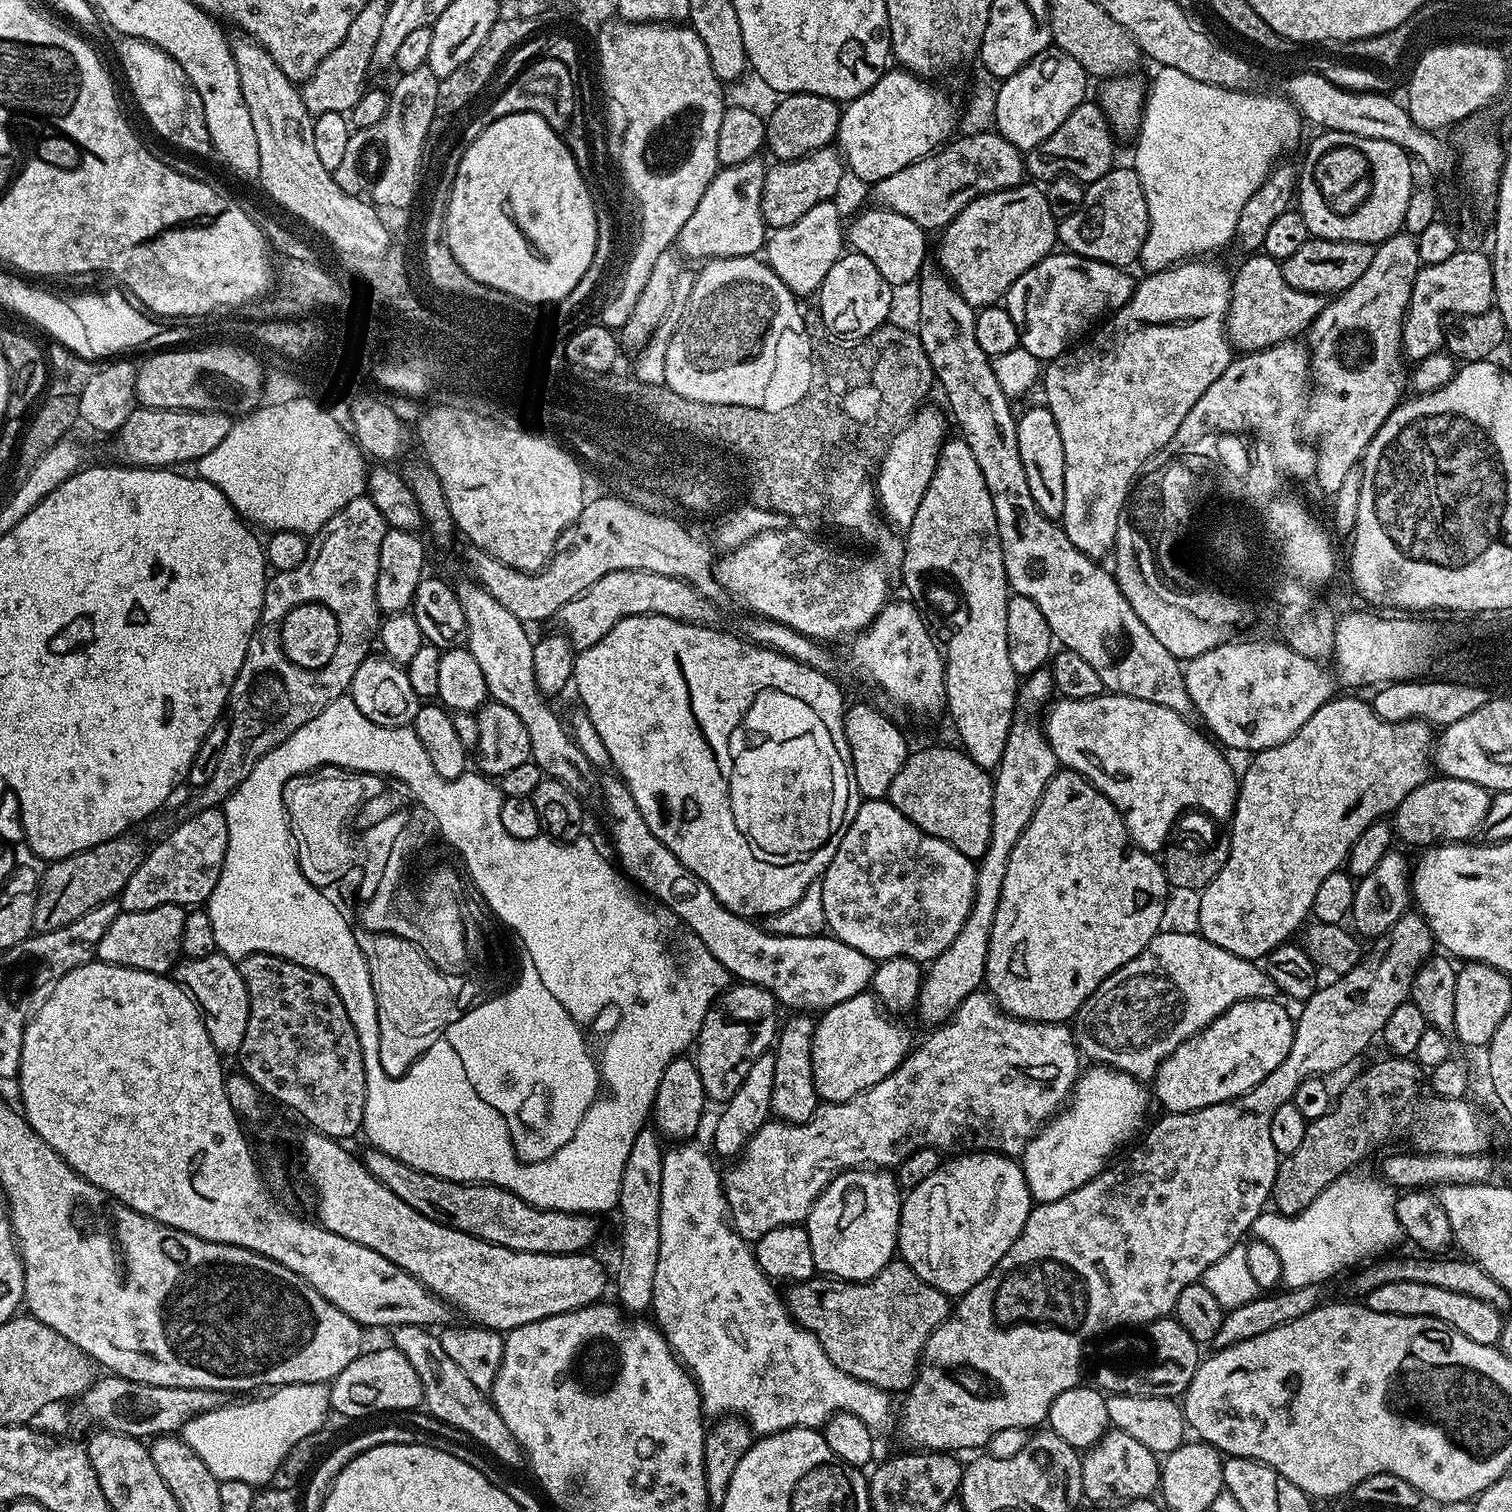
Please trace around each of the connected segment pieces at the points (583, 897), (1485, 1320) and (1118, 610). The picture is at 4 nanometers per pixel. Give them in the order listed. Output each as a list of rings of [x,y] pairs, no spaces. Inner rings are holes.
[[[345,694],[345,695],[343,695],[343,696],[339,696],[339,698],[338,698],[338,699],[336,699],[336,700],[335,700],[335,701],[334,701],[334,702],[330,702],[330,706],[326,706],[326,710],[322,710],[322,714],[318,714],[318,715],[317,715],[317,716],[315,716],[315,717],[314,717],[314,718],[310,718],[310,722],[306,722],[306,726],[298,726],[298,730],[294,730],[294,734],[290,734],[290,738],[289,738],[289,739],[288,739],[288,740],[287,740],[287,741],[286,741],[286,742],[282,742],[282,743],[281,743],[281,744],[279,744],[279,745],[278,745],[278,746],[274,746],[274,750],[270,750],[270,751],[269,751],[269,752],[267,752],[267,753],[266,753],[266,754],[265,754],[265,756],[264,756],[264,757],[262,757],[262,759],[260,759],[260,760],[259,760],[259,761],[258,761],[258,762],[257,762],[257,764],[256,764],[256,765],[255,765],[255,766],[254,766],[254,770],[253,770],[253,771],[252,771],[252,773],[251,773],[251,774],[250,774],[250,775],[249,775],[249,776],[247,776],[247,778],[246,778],[246,779],[245,779],[245,780],[244,780],[244,781],[243,781],[243,782],[242,782],[242,786],[238,786],[238,790],[234,790],[234,794],[233,794],[233,795],[232,795],[232,796],[231,796],[231,797],[230,797],[230,798],[229,798],[229,799],[228,799],[228,801],[227,801],[227,802],[226,802],[226,803],[225,803],[225,804],[224,804],[224,805],[223,805],[223,808],[222,808],[222,811],[223,811],[223,814],[224,814],[224,817],[225,817],[225,818],[226,818],[226,826],[227,826],[227,827],[228,827],[228,845],[227,845],[227,846],[226,846],[226,858],[225,858],[225,859],[224,859],[224,865],[223,865],[223,866],[222,866],[222,874],[221,874],[221,875],[220,875],[220,877],[219,877],[219,878],[218,878],[218,882],[217,882],[217,883],[216,883],[216,885],[215,885],[215,886],[214,886],[214,890],[213,890],[213,891],[212,891],[212,893],[211,893],[211,894],[210,894],[210,898],[209,898],[209,899],[208,899],[208,901],[207,901],[207,902],[206,902],[206,911],[207,911],[207,913],[208,913],[208,917],[209,917],[209,918],[210,918],[210,923],[212,923],[212,924],[213,924],[213,926],[214,926],[214,942],[215,942],[215,943],[216,943],[216,947],[217,947],[217,949],[219,949],[219,951],[220,951],[220,952],[221,952],[221,953],[223,953],[223,955],[226,955],[226,956],[229,956],[229,957],[230,957],[230,958],[231,958],[231,960],[235,960],[235,961],[237,961],[237,962],[239,962],[239,961],[241,961],[241,960],[243,960],[243,959],[244,959],[244,957],[246,957],[246,956],[250,956],[250,955],[252,955],[252,953],[254,953],[254,952],[265,952],[265,953],[266,953],[266,954],[270,954],[270,955],[271,955],[271,956],[280,956],[280,957],[281,957],[281,958],[282,958],[282,959],[284,959],[284,960],[289,960],[289,961],[290,961],[290,962],[294,962],[294,963],[295,963],[295,964],[297,964],[297,965],[298,965],[298,966],[302,966],[302,967],[303,967],[303,968],[309,968],[309,969],[310,969],[310,970],[314,970],[314,971],[315,971],[315,972],[317,972],[317,973],[318,973],[318,974],[322,974],[322,975],[323,975],[323,976],[325,976],[325,977],[326,977],[326,979],[327,979],[327,980],[328,980],[328,981],[329,981],[329,982],[331,982],[331,983],[332,983],[332,985],[333,985],[333,986],[334,986],[334,990],[338,990],[338,998],[342,998],[342,1006],[346,1006],[346,1014],[350,1014],[350,1022],[354,1022],[354,1021],[356,1021],[356,1018],[358,1018],[358,1017],[370,1017],[370,1014],[372,1014],[372,1012],[376,1012],[376,1016],[375,1016],[375,1018],[376,1018],[376,1048],[362,1048],[362,1054],[363,1054],[363,1055],[365,1055],[365,1054],[370,1054],[370,1052],[374,1052],[374,1050],[376,1050],[376,1068],[380,1068],[380,1070],[366,1070],[366,1086],[367,1086],[367,1087],[368,1087],[368,1089],[367,1089],[367,1090],[366,1090],[366,1114],[365,1114],[365,1115],[364,1115],[364,1126],[363,1126],[363,1129],[362,1129],[362,1132],[363,1132],[363,1135],[365,1135],[365,1134],[366,1134],[366,1135],[368,1135],[368,1140],[369,1140],[369,1142],[370,1142],[370,1143],[372,1143],[372,1144],[369,1144],[369,1145],[371,1145],[371,1147],[372,1147],[372,1148],[373,1148],[373,1149],[375,1149],[375,1151],[377,1151],[377,1152],[385,1152],[385,1153],[386,1153],[386,1154],[390,1154],[390,1158],[394,1158],[394,1159],[395,1159],[395,1160],[397,1160],[397,1161],[398,1161],[398,1162],[402,1162],[402,1163],[403,1163],[403,1164],[405,1164],[405,1165],[406,1165],[406,1166],[410,1166],[410,1167],[411,1167],[411,1168],[413,1168],[413,1169],[414,1169],[414,1170],[418,1170],[418,1171],[419,1171],[419,1172],[425,1172],[425,1173],[426,1173],[426,1174],[434,1174],[434,1178],[446,1178],[446,1179],[447,1179],[447,1180],[449,1180],[449,1181],[450,1181],[450,1182],[458,1182],[458,1183],[459,1183],[459,1184],[492,1184],[492,1185],[493,1185],[493,1186],[494,1186],[494,1187],[496,1187],[496,1188],[504,1188],[504,1189],[506,1189],[506,1191],[507,1191],[507,1192],[509,1192],[509,1193],[510,1193],[510,1194],[514,1194],[514,1195],[515,1195],[515,1196],[517,1196],[517,1197],[518,1197],[518,1198],[522,1198],[522,1199],[523,1199],[523,1200],[525,1200],[525,1202],[527,1202],[527,1203],[528,1203],[528,1204],[529,1204],[529,1205],[530,1205],[530,1206],[534,1206],[534,1207],[535,1207],[535,1208],[545,1208],[545,1209],[546,1209],[546,1210],[554,1210],[554,1211],[555,1211],[555,1212],[587,1212],[587,1213],[589,1213],[589,1214],[601,1214],[601,1213],[600,1213],[600,1212],[608,1212],[608,1211],[610,1211],[610,1210],[611,1210],[611,1208],[612,1208],[612,1211],[613,1211],[613,1209],[615,1209],[615,1208],[616,1208],[616,1207],[617,1207],[617,1205],[619,1205],[619,1202],[620,1202],[620,1187],[621,1187],[621,1186],[622,1186],[622,1174],[623,1174],[623,1173],[624,1173],[624,1163],[625,1163],[625,1162],[626,1162],[626,1154],[630,1154],[630,1146],[634,1146],[634,1138],[635,1138],[635,1137],[636,1137],[636,1136],[637,1136],[637,1134],[638,1134],[638,1133],[639,1133],[639,1132],[640,1132],[640,1129],[641,1129],[641,1128],[643,1128],[643,1127],[645,1127],[645,1124],[646,1124],[646,1121],[647,1121],[647,1120],[648,1120],[648,1119],[649,1119],[649,1116],[650,1116],[650,1113],[651,1113],[651,1110],[652,1110],[652,1104],[653,1104],[653,1103],[654,1103],[654,1102],[655,1102],[655,1100],[656,1100],[656,1091],[657,1091],[657,1090],[658,1090],[658,1082],[659,1082],[659,1081],[660,1081],[660,1079],[661,1079],[661,1078],[662,1078],[662,1074],[663,1074],[663,1073],[664,1073],[664,1071],[665,1071],[665,1070],[666,1070],[666,1066],[670,1066],[670,1062],[674,1062],[674,1058],[675,1058],[675,1057],[676,1057],[676,1056],[682,1056],[682,1055],[685,1055],[685,1053],[687,1053],[687,1052],[688,1052],[688,1051],[689,1051],[689,1049],[691,1049],[691,1048],[692,1048],[692,1047],[693,1047],[693,1044],[694,1044],[694,1041],[695,1041],[695,1039],[696,1039],[696,1037],[697,1037],[697,1036],[699,1036],[699,1035],[700,1035],[700,1027],[701,1027],[701,1026],[702,1026],[702,1022],[703,1022],[703,1021],[704,1021],[704,1019],[705,1019],[705,1018],[706,1018],[706,1014],[707,1014],[707,1013],[708,1013],[708,1007],[710,1007],[710,1005],[712,1005],[712,1001],[713,1001],[713,1000],[715,1000],[715,999],[716,999],[716,997],[717,997],[717,996],[719,996],[719,995],[720,995],[720,993],[721,993],[721,992],[723,992],[723,991],[724,991],[724,989],[725,989],[725,988],[727,988],[727,987],[729,987],[729,984],[730,984],[730,977],[729,977],[729,975],[728,975],[728,971],[727,971],[727,970],[726,970],[726,969],[724,969],[724,967],[723,967],[723,966],[722,966],[722,962],[718,962],[718,961],[717,961],[717,960],[716,960],[716,959],[715,959],[715,958],[714,958],[714,954],[710,954],[710,950],[706,950],[706,946],[702,946],[702,945],[701,945],[701,944],[700,944],[700,941],[699,941],[699,940],[697,940],[697,939],[696,939],[696,937],[695,937],[695,936],[693,936],[693,935],[691,935],[691,934],[688,934],[688,935],[685,935],[685,937],[686,937],[686,938],[685,938],[685,940],[684,940],[684,972],[683,972],[683,970],[682,970],[682,969],[680,969],[680,964],[679,964],[679,962],[678,962],[678,961],[676,961],[676,960],[675,960],[675,958],[674,958],[674,957],[672,957],[672,956],[671,956],[671,954],[670,954],[670,953],[668,953],[668,924],[667,924],[667,922],[666,922],[666,921],[664,921],[664,920],[663,920],[663,918],[662,918],[662,917],[660,917],[660,916],[659,916],[659,914],[658,914],[658,913],[656,913],[656,912],[655,912],[655,910],[656,910],[656,911],[657,911],[657,909],[656,909],[656,908],[655,908],[655,907],[652,907],[652,908],[653,908],[653,909],[652,909],[652,908],[647,908],[647,906],[646,906],[646,905],[644,905],[644,904],[643,904],[643,902],[642,902],[642,901],[640,901],[640,900],[635,900],[635,898],[634,898],[634,897],[632,897],[632,892],[631,892],[631,890],[630,890],[630,889],[628,889],[628,888],[627,888],[627,886],[626,886],[626,885],[624,885],[624,882],[625,882],[625,883],[626,883],[626,880],[625,880],[625,877],[624,877],[624,876],[623,876],[623,875],[621,875],[621,873],[620,873],[620,872],[619,872],[619,871],[617,871],[617,869],[616,869],[616,868],[615,868],[615,867],[614,867],[614,864],[613,864],[613,861],[612,861],[612,860],[611,860],[611,859],[609,859],[609,860],[610,860],[610,861],[608,861],[608,860],[607,860],[607,858],[606,858],[606,857],[604,857],[604,856],[603,856],[603,854],[602,854],[602,853],[600,853],[600,852],[599,852],[599,850],[598,850],[598,849],[596,849],[596,844],[595,844],[595,842],[594,842],[594,841],[592,841],[592,840],[587,840],[587,838],[581,838],[581,839],[578,839],[578,840],[569,840],[569,841],[567,841],[567,842],[561,842],[561,841],[559,841],[559,840],[553,840],[553,839],[552,839],[552,837],[551,837],[551,836],[549,836],[549,835],[547,835],[547,834],[541,834],[541,835],[539,835],[539,836],[535,836],[535,837],[534,837],[534,838],[526,838],[526,839],[525,839],[525,840],[523,840],[523,839],[522,839],[522,838],[510,838],[510,834],[506,834],[506,829],[505,829],[505,828],[503,828],[503,826],[502,826],[502,802],[503,802],[503,801],[504,801],[504,797],[503,797],[503,796],[501,796],[501,795],[500,795],[500,790],[499,790],[499,787],[497,787],[497,785],[496,785],[496,784],[495,784],[495,783],[492,783],[492,782],[490,782],[490,780],[489,780],[489,777],[487,777],[487,776],[485,776],[485,775],[483,775],[483,774],[475,774],[475,775],[476,775],[476,776],[472,776],[472,775],[473,775],[473,774],[465,774],[465,775],[462,775],[462,776],[459,776],[459,777],[458,777],[458,778],[454,778],[454,779],[453,779],[453,780],[447,780],[447,779],[446,779],[446,778],[442,778],[442,774],[438,774],[438,770],[434,770],[434,766],[433,766],[433,764],[431,764],[431,762],[430,762],[430,757],[429,757],[429,756],[428,756],[428,755],[427,755],[427,754],[426,754],[426,750],[425,750],[425,749],[424,749],[424,747],[423,747],[423,746],[422,746],[422,742],[418,742],[418,734],[414,734],[414,730],[413,730],[413,729],[412,729],[412,727],[410,727],[410,726],[407,726],[407,727],[398,727],[398,728],[387,728],[387,727],[386,727],[386,726],[378,726],[378,725],[375,725],[375,724],[374,724],[374,722],[370,722],[370,720],[369,720],[369,719],[368,719],[368,718],[366,718],[366,714],[362,714],[362,710],[358,710],[358,706],[354,706],[354,702],[353,702],[353,701],[352,701],[352,697],[351,697],[351,695],[348,695],[348,694]],[[327,764],[333,764],[333,766],[334,766],[334,767],[336,767],[336,768],[349,768],[349,770],[350,770],[350,771],[352,771],[352,772],[364,772],[364,773],[362,773],[362,774],[361,774],[361,776],[336,776],[336,772],[335,772],[335,770],[334,770],[334,769],[332,769],[332,768],[324,768],[324,767],[326,767],[326,766],[327,766]],[[315,768],[324,768],[324,769],[322,769],[322,770],[321,770],[321,772],[320,772],[320,776],[300,776],[300,775],[302,775],[302,774],[303,774],[303,772],[312,772],[312,771],[314,771],[314,770],[315,770]],[[386,776],[389,776],[389,777],[390,777],[390,778],[399,778],[399,779],[400,779],[400,780],[408,780],[408,784],[412,784],[412,792],[416,792],[416,796],[420,796],[420,800],[424,800],[424,804],[428,804],[428,808],[432,808],[432,812],[436,812],[436,816],[440,816],[440,824],[444,824],[444,828],[442,828],[442,826],[438,826],[438,824],[436,824],[436,822],[434,822],[434,820],[432,820],[432,816],[430,816],[430,814],[426,814],[426,812],[420,812],[420,810],[416,810],[416,808],[414,808],[414,806],[412,806],[412,804],[410,804],[410,802],[408,802],[408,796],[402,796],[402,792],[400,792],[400,790],[396,790],[396,788],[392,788],[392,786],[390,786],[390,784],[388,784],[388,782],[386,782]],[[288,779],[290,779],[290,782],[288,782],[288,786],[286,786],[286,806],[284,806],[284,814],[286,814],[286,820],[288,820],[288,828],[292,828],[292,848],[294,848],[294,852],[288,852],[288,832],[284,832],[284,828],[280,828],[280,784],[284,784],[284,780],[288,780]],[[398,802],[400,802],[400,804],[402,804],[402,808],[404,808],[404,816],[402,816],[402,822],[400,822],[400,830],[402,830],[402,836],[404,836],[404,838],[406,838],[406,840],[408,840],[408,842],[410,842],[410,844],[412,844],[412,846],[414,846],[414,848],[416,848],[416,850],[418,850],[418,852],[420,852],[420,854],[422,854],[422,856],[424,856],[424,858],[426,858],[426,860],[428,860],[428,862],[430,862],[430,864],[432,864],[432,866],[434,866],[434,868],[436,868],[436,870],[432,870],[432,872],[430,872],[430,874],[428,874],[428,878],[430,878],[430,880],[432,880],[432,882],[434,882],[434,884],[436,884],[436,886],[432,886],[432,884],[422,884],[422,882],[402,882],[402,880],[398,880],[398,878],[392,878],[392,876],[388,876],[388,874],[382,874],[382,872],[360,872],[360,868],[384,868],[384,870],[394,870],[394,872],[398,872],[398,874],[400,874],[400,870],[404,870],[404,852],[402,852],[402,846],[400,846],[400,840],[398,840],[398,832],[396,832],[396,824],[394,824],[394,822],[396,822],[396,814],[398,814]],[[453,841],[455,841],[455,844],[457,844],[457,845],[459,845],[459,847],[460,847],[460,848],[461,848],[461,849],[462,849],[462,851],[463,851],[463,855],[464,855],[464,856],[468,856],[468,862],[446,862],[446,858],[448,858],[448,852],[450,852],[450,848],[452,848],[452,842],[453,842]],[[292,854],[298,854],[298,860],[302,860],[302,868],[298,868],[298,870],[306,870],[306,874],[308,874],[308,876],[310,876],[310,878],[312,878],[312,880],[314,880],[314,882],[326,882],[326,884],[330,884],[330,890],[332,890],[332,894],[334,894],[334,896],[336,896],[336,898],[338,898],[338,900],[340,900],[340,904],[342,904],[342,906],[344,906],[344,908],[346,908],[346,912],[348,912],[348,916],[350,916],[350,918],[352,918],[352,922],[354,922],[354,924],[356,924],[356,928],[358,928],[358,930],[360,930],[360,932],[362,932],[362,938],[364,938],[364,942],[362,942],[362,944],[364,944],[364,948],[362,948],[362,952],[364,952],[364,958],[362,958],[362,960],[360,960],[360,952],[356,952],[356,944],[352,944],[352,936],[348,936],[348,928],[344,928],[344,920],[340,920],[340,916],[336,916],[336,908],[332,908],[332,904],[328,904],[328,900],[324,900],[324,896],[316,896],[316,892],[312,892],[312,888],[308,888],[308,884],[304,884],[304,876],[300,876],[300,872],[296,872],[296,870],[295,870],[295,869],[296,869],[296,864],[292,864]],[[358,970],[364,970],[364,972],[368,972],[368,988],[372,988],[372,1004],[376,1004],[376,1006],[380,1006],[380,1008],[372,1008],[372,1004],[370,1004],[370,1002],[366,1002],[366,1000],[362,1000],[362,998],[360,998],[360,996],[356,996],[356,994],[352,994],[352,992],[350,992],[350,988],[352,988],[352,986],[354,986],[354,982],[352,982],[352,978],[358,978]]]
[[[1394,1282],[1390,1286],[1378,1286],[1366,1297],[1366,1303],[1370,1310],[1378,1310],[1378,1314],[1433,1316],[1466,1334],[1466,1338],[1474,1338],[1474,1342],[1483,1344],[1496,1344],[1504,1329],[1505,1317],[1501,1309],[1490,1306],[1490,1302],[1482,1302],[1482,1298],[1472,1298],[1470,1294],[1444,1290],[1442,1286],[1426,1286],[1426,1282]]]
[[[926,266],[918,277],[920,284],[920,328],[918,335],[922,342],[922,350],[926,350],[926,358],[930,358],[932,375],[944,387],[944,396],[952,407],[951,419],[960,427],[959,435],[970,446],[978,466],[982,469],[982,478],[986,478],[986,490],[990,490],[990,502],[994,502],[994,518],[998,518],[998,534],[1002,542],[1002,558],[1006,566],[1008,587],[1017,596],[1030,598],[1038,610],[1042,610],[1042,618],[1046,618],[1046,626],[1050,626],[1052,639],[1061,649],[1078,654],[1102,678],[1102,686],[1117,696],[1142,698],[1146,702],[1158,702],[1158,706],[1166,706],[1185,718],[1193,715],[1194,709],[1190,702],[1190,694],[1186,690],[1184,668],[1150,630],[1134,614],[1130,602],[1122,594],[1115,575],[1104,568],[1099,568],[1097,561],[1091,556],[1082,554],[1074,542],[1064,533],[1057,521],[1046,518],[1042,510],[1030,498],[1030,485],[1026,482],[1026,470],[1022,466],[1022,457],[1018,454],[1018,430],[1016,429],[1017,413],[1012,413],[1013,401],[998,386],[998,378],[992,369],[992,360],[978,346],[978,338],[974,338],[974,322],[977,309],[962,298],[955,284],[939,267]]]

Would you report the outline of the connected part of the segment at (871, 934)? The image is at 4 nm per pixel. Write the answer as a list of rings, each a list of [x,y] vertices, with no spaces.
[[[888,799],[864,800],[819,881],[824,922],[837,940],[867,956],[875,953],[876,940],[896,940],[895,955],[931,962],[954,942],[970,914],[976,897],[976,864],[954,846],[942,842],[942,838],[934,838],[914,826]]]

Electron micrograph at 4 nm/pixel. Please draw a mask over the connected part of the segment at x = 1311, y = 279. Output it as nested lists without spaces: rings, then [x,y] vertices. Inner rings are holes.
[[[1309,238],[1306,246],[1301,246],[1297,252],[1290,254],[1290,258],[1283,260],[1280,269],[1286,282],[1290,282],[1290,286],[1294,286],[1294,290],[1313,292],[1328,298],[1354,286],[1354,282],[1358,282],[1358,278],[1362,278],[1362,274],[1366,274],[1370,262],[1374,262],[1376,249],[1377,245],[1367,240]]]

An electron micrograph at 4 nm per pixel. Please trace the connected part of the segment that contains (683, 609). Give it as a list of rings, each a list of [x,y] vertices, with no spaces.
[[[614,570],[594,586],[590,586],[578,598],[566,602],[554,620],[560,623],[563,635],[567,636],[577,653],[585,652],[594,642],[602,642],[622,618],[631,616],[665,616],[687,624],[715,625],[720,616],[717,605],[702,595],[697,588],[684,580],[670,578],[666,574],[654,574],[650,570]]]

